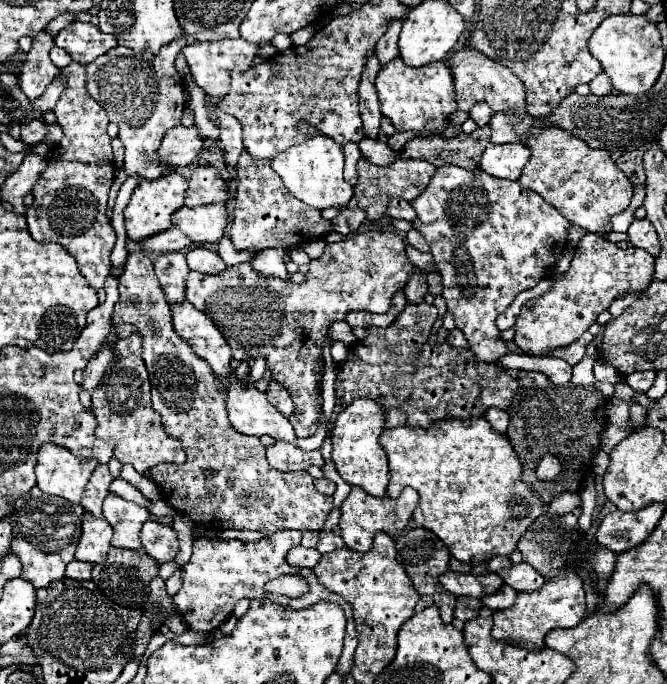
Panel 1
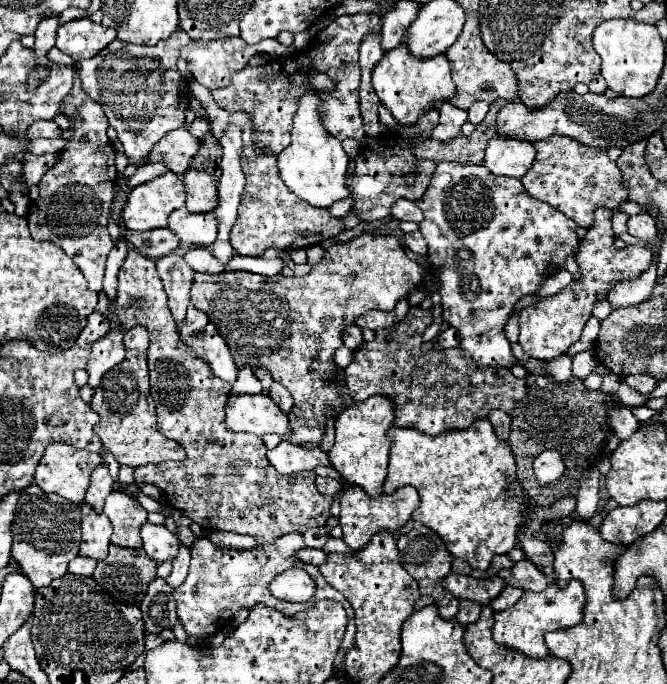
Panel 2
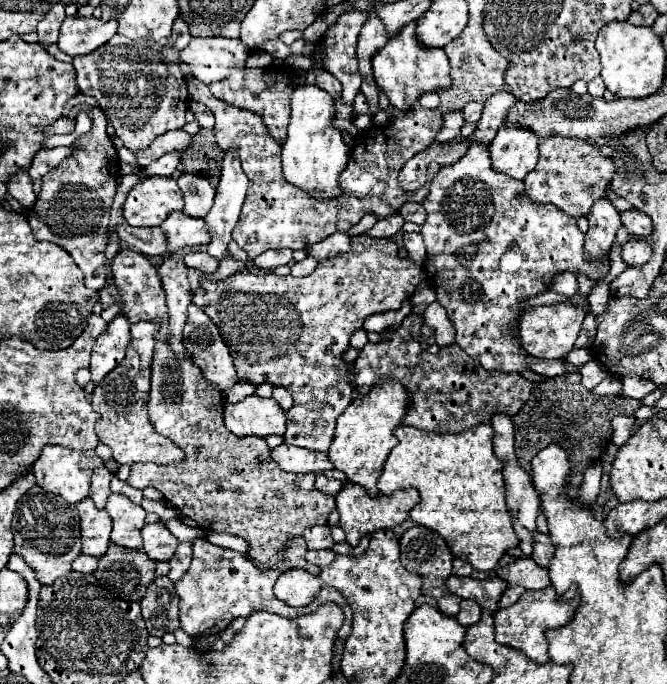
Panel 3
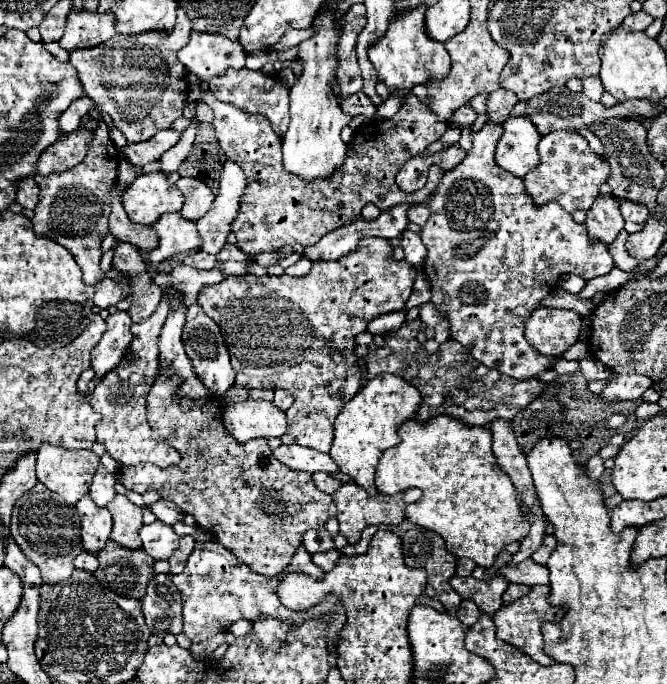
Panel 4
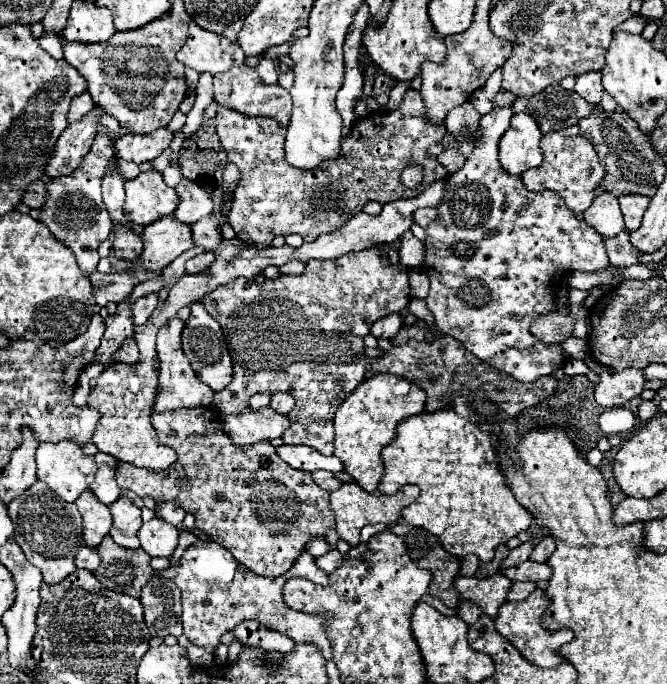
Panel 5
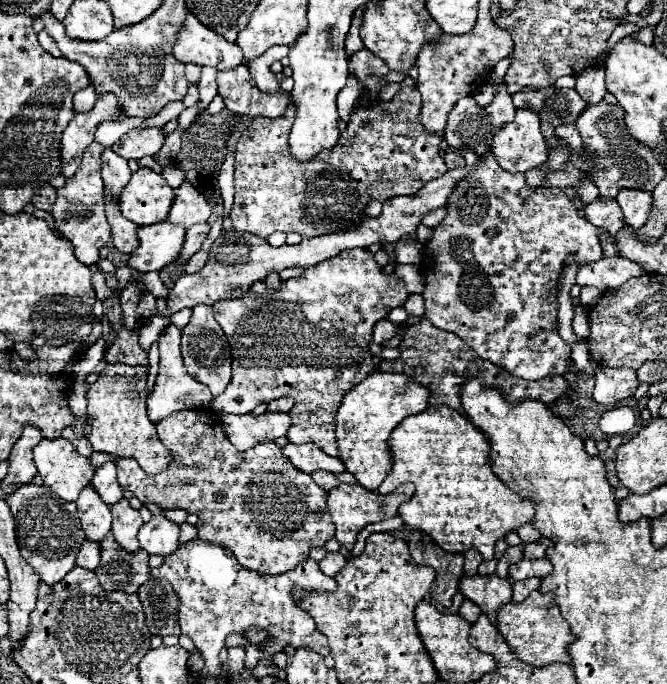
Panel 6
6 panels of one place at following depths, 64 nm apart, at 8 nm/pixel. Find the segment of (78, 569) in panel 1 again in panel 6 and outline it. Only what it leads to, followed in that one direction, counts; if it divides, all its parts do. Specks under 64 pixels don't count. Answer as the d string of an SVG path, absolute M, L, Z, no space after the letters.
M84 540L82 548L76 556L76 564L82 568L88 568L88 570L96 570L96 566L100 564L100 546L90 540Z

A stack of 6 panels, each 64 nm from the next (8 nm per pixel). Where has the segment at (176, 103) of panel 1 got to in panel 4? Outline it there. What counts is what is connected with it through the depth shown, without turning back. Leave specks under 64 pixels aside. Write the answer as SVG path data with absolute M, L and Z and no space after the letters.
M178 8L178 28L172 34L116 34L106 40L106 44L88 50L74 50L70 54L70 64L78 70L84 94L112 118L114 126L130 144L150 140L158 130L172 128L172 122L182 116L188 98L188 80L176 52L188 42L190 32L192 24L182 8Z

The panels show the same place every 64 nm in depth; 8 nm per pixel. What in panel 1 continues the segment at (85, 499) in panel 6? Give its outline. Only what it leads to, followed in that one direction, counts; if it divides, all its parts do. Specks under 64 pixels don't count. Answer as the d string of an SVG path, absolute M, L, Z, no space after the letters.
M84 512L82 518L82 536L76 548L76 560L102 564L110 548L112 528L104 518L94 518L90 512Z

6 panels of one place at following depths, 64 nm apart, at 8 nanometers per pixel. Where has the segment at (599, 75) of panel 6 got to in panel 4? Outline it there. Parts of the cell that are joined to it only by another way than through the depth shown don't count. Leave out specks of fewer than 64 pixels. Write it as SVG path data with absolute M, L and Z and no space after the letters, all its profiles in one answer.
M594 76L594 78L586 78L586 80L582 80L582 92L590 98L590 100L600 100L602 98L602 92L604 92L604 88L602 88L602 82L600 82L600 76Z

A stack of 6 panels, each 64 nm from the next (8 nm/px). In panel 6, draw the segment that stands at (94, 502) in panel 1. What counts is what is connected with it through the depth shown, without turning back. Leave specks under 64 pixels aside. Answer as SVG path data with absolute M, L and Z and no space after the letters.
M106 462L96 470L96 474L92 478L92 488L100 494L100 498L106 504L116 504L118 500L122 500L122 486L116 480L114 462Z

